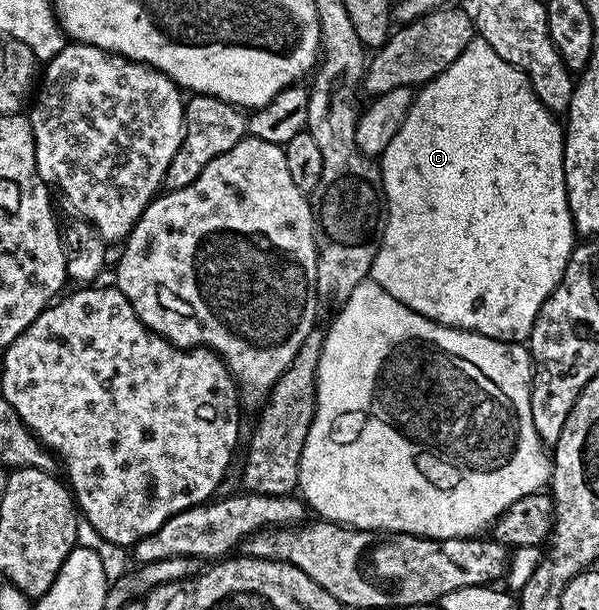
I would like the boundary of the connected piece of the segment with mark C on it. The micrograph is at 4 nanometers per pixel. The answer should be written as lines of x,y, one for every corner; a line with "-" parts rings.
472,39
469,47
465,47
465,51
461,51
461,55
457,55
457,59
453,59
453,63
449,63
449,67
445,71
441,71
441,75
437,75
432,81
427,82
414,94
411,109
407,112
407,118
401,123
401,127
397,131
397,135
393,135
393,139
387,144
387,149
381,154
381,172
383,174
383,195
385,198
385,224
383,226
383,242
379,244
379,250
375,256
375,262
371,268
371,277
385,291
389,291
389,295
393,295
393,299
397,299
401,303
405,303
405,307
409,307
413,311
417,311
421,315
425,315
429,319
433,319
442,325
448,325
454,329
464,329
465,331
473,331
485,335
489,339
501,339
502,341
526,342
530,338
533,331
533,323
535,316
541,311
541,307
545,303
545,299
549,299
549,295
557,287
557,283
563,277
565,267
571,258
571,250
577,244
577,234
575,224
571,222
571,212
569,211
569,199
567,198
567,188
565,187
565,159
563,158
563,138
565,129
562,124
557,122
556,114
550,109
546,109
539,99
533,87
529,83
529,79
520,69
513,67
509,63
505,63
505,59
501,59
501,55
497,55
497,51
493,51
493,47
489,47
489,43
485,43
482,39

